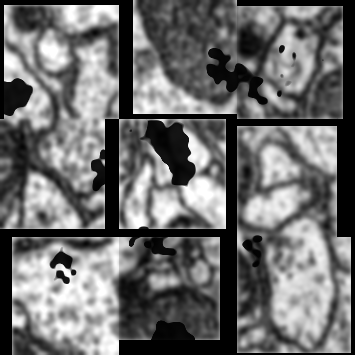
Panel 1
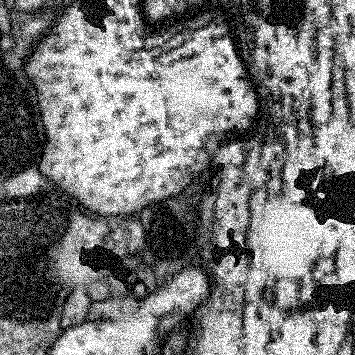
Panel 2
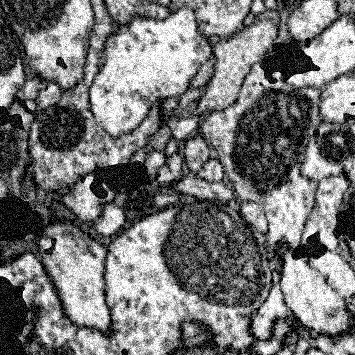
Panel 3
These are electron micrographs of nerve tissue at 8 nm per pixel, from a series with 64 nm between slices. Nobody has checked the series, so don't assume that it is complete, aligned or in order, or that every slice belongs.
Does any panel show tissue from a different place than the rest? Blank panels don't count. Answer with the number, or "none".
2

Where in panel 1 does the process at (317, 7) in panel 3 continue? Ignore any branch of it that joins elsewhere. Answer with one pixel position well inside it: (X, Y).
(277, 166)

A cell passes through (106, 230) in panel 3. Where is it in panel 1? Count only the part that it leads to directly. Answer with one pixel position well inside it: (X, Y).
(98, 201)

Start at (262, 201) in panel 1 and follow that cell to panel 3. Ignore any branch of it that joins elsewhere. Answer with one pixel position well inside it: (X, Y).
(337, 52)

